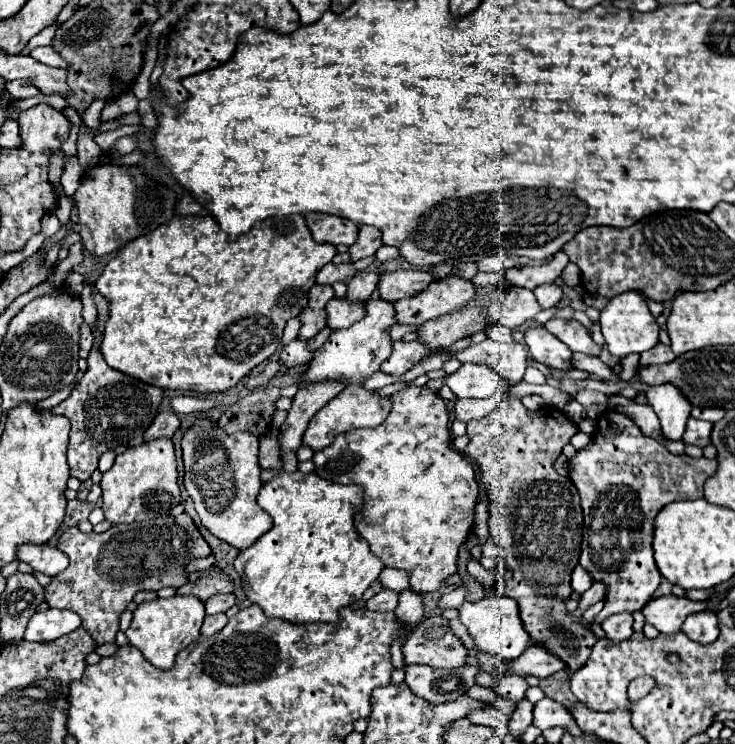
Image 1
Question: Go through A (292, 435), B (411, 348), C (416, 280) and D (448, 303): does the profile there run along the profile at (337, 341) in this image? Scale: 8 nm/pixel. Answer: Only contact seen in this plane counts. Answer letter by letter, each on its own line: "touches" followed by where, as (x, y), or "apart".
A: touches (324, 381)
B: touches (389, 356)
C: touches (386, 299)
D: touches (394, 312)

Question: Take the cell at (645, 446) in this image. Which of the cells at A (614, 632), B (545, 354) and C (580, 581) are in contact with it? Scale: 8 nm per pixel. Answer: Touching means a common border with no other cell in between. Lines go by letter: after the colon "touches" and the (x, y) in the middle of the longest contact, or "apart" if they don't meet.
A: touches (615, 613)
B: apart
C: touches (587, 571)

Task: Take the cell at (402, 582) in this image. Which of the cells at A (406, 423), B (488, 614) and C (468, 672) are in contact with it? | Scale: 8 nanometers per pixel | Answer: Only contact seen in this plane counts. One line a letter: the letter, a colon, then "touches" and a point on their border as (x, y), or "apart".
A: touches (405, 571)
B: apart
C: apart

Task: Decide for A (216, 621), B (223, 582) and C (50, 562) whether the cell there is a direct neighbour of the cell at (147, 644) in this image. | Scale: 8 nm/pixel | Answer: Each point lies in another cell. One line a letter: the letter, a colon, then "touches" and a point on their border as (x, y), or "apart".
A: touches (201, 625)
B: touches (193, 595)
C: apart

